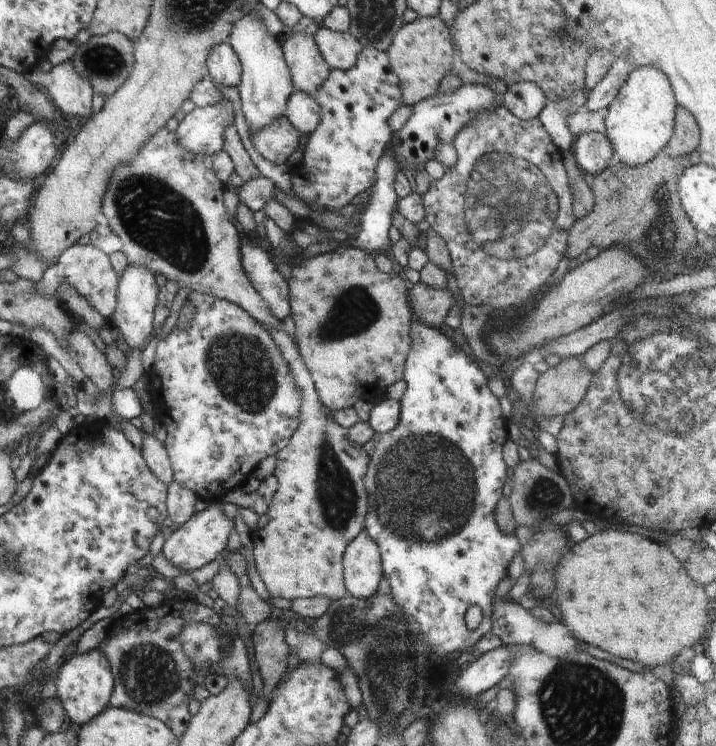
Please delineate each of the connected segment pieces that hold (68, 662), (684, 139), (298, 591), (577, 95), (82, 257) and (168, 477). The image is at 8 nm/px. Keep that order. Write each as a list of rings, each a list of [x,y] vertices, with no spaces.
[[[92,649],[83,654],[74,654],[67,657],[60,665],[57,677],[57,696],[61,702],[68,718],[72,720],[75,727],[90,722],[98,714],[102,714],[109,704],[112,696],[114,679],[110,670],[108,658],[100,650]]]
[[[682,106],[676,107],[676,118],[672,138],[661,150],[666,156],[678,157],[690,155],[700,146],[700,130],[696,119]]]
[[[267,328],[267,332],[276,342],[282,358],[288,362],[290,374],[296,382],[296,388],[300,390],[302,406],[298,428],[292,433],[288,446],[276,453],[277,463],[273,475],[278,480],[278,490],[274,493],[266,513],[269,521],[262,529],[254,529],[250,533],[254,544],[255,567],[271,598],[286,598],[291,601],[296,598],[338,600],[348,594],[342,564],[344,551],[365,530],[368,494],[364,488],[364,476],[368,472],[370,458],[362,446],[353,444],[348,438],[348,429],[338,425],[330,413],[331,410],[322,404],[312,375],[306,368],[292,336],[284,328]]]
[[[583,88],[582,90],[576,90],[566,100],[547,101],[546,106],[542,108],[537,116],[546,132],[550,135],[552,142],[562,153],[571,151],[576,139],[566,124],[566,117],[582,108],[586,102],[587,93],[588,91]]]
[[[76,243],[60,254],[60,258],[46,270],[40,282],[40,293],[44,298],[54,296],[60,284],[70,284],[93,306],[105,319],[109,320],[116,308],[118,274],[114,272],[109,255],[94,245]]]
[[[142,433],[142,446],[140,452],[146,461],[146,466],[152,470],[152,474],[168,485],[173,481],[173,470],[166,447],[155,434]]]

